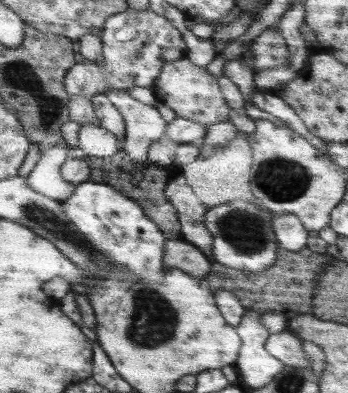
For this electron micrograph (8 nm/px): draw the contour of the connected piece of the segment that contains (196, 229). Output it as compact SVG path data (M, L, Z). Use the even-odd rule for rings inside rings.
M178 172L165 187L165 196L178 213L182 237L197 246L208 257L212 263L215 263L213 256L213 236L205 226L205 213L209 206L201 203L201 200L193 194L186 179Z

